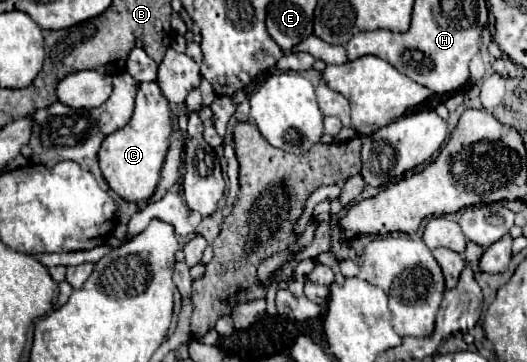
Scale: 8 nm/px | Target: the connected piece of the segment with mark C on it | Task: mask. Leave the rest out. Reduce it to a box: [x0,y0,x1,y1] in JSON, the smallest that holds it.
[99,82,173,202]

